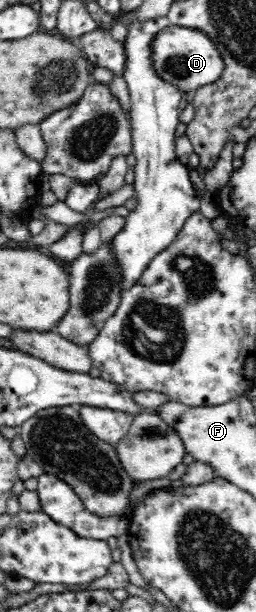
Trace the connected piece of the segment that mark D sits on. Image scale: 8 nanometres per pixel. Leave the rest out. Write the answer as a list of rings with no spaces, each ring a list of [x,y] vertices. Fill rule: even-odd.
[[[168,25],[155,36],[153,41],[153,67],[156,74],[183,93],[213,84],[223,75],[224,61],[213,40],[202,31]]]

